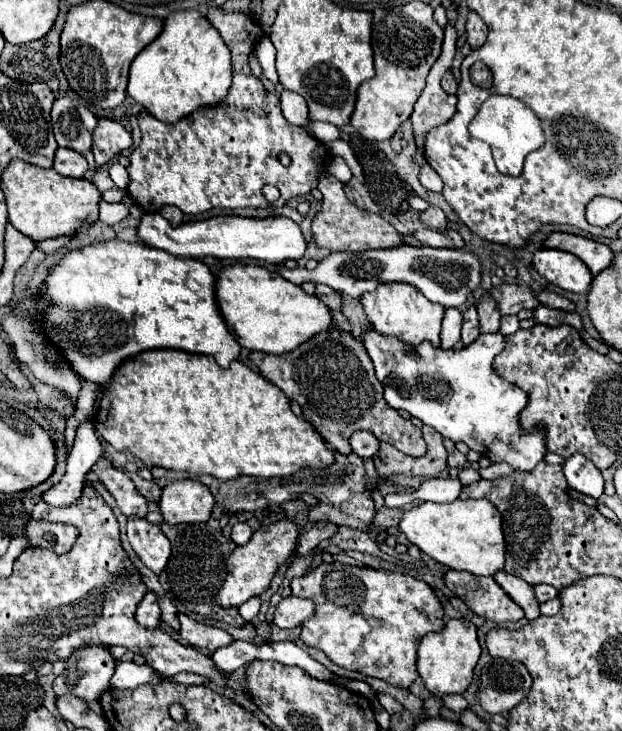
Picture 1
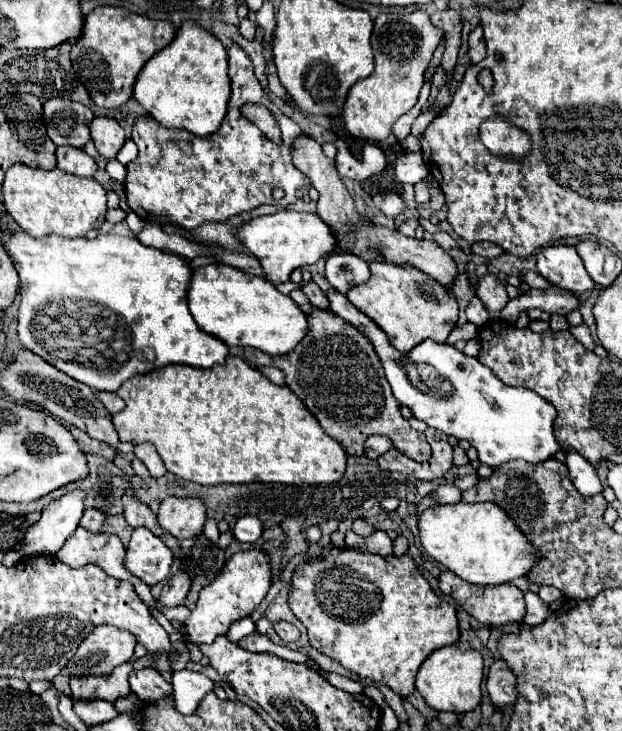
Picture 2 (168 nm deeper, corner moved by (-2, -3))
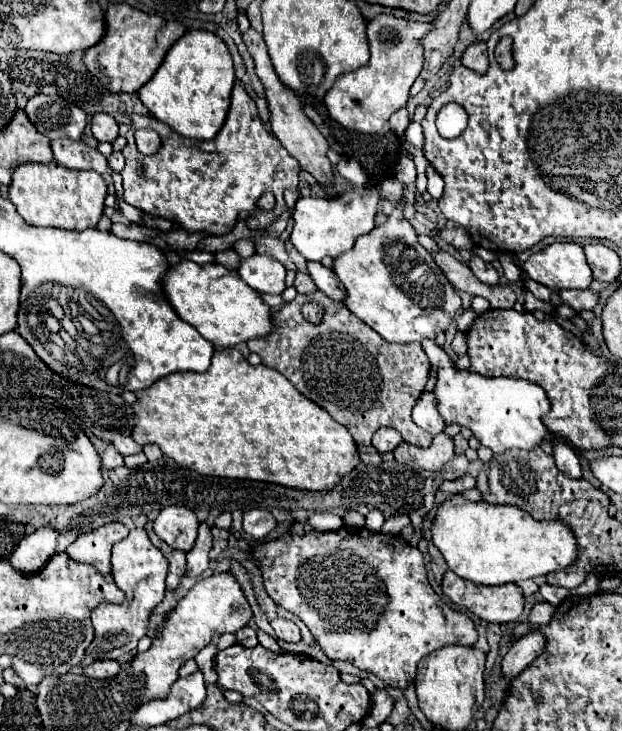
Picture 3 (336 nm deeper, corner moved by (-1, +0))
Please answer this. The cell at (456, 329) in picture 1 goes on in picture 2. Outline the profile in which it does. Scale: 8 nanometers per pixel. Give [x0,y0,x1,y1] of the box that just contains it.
[468,297,489,326]

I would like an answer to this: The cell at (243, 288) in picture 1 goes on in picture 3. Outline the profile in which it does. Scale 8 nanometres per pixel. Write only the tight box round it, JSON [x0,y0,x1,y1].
[162,260,272,346]

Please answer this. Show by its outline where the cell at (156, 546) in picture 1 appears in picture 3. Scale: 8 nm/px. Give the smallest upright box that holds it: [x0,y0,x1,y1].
[88,528,168,660]

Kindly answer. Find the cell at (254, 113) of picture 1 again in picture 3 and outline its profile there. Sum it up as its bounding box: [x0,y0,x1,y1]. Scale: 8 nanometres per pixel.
[122,82,298,236]

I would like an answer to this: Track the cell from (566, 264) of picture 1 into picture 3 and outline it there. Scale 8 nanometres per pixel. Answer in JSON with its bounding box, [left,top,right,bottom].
[514,242,592,292]

